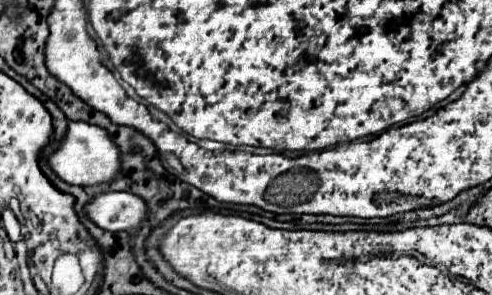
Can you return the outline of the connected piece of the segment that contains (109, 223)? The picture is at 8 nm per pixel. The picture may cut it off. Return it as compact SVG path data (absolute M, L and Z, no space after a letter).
M105 192L85 204L87 218L103 230L137 230L147 216L145 202L131 192Z

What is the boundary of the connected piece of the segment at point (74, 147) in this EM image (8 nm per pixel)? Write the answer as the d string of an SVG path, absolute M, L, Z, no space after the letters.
M69 122L63 142L55 152L47 156L47 164L67 184L95 186L95 184L111 182L113 176L119 172L121 160L119 160L119 148L111 142L107 130L87 122Z

